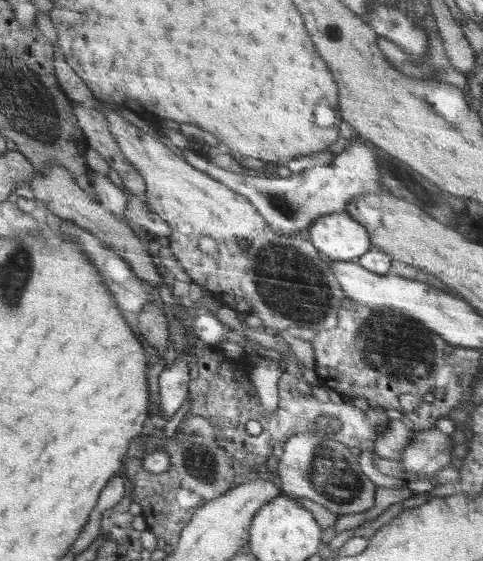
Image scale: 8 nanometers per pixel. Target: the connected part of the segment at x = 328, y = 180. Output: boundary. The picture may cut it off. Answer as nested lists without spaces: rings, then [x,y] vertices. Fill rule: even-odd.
[[[356,135],[349,146],[340,154],[334,155],[332,162],[320,167],[311,167],[301,173],[293,173],[288,178],[238,174],[220,168],[192,149],[183,150],[183,154],[196,169],[211,175],[211,178],[219,179],[224,186],[231,187],[238,194],[248,198],[276,233],[289,235],[296,231],[307,233],[309,226],[320,217],[345,212],[352,198],[384,192],[379,156],[374,148],[376,146],[372,142]]]

